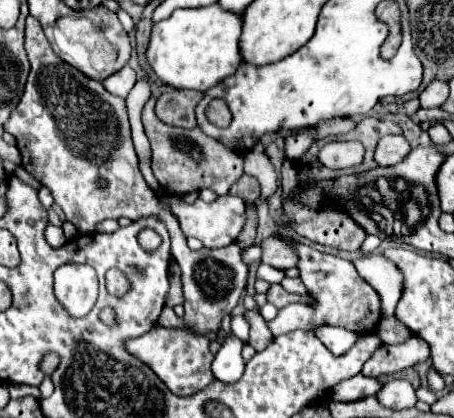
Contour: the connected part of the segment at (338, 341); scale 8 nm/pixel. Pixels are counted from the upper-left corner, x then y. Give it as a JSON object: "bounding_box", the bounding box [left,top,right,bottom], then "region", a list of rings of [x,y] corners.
{"bounding_box":[315,325,375,355],"region":[[[323,325],[315,329],[315,335],[321,339],[321,343],[333,353],[333,355],[343,355],[347,353],[359,337],[363,335],[375,335],[375,331],[371,333],[355,333],[355,331],[345,331],[339,327],[331,327],[331,325]]]}

